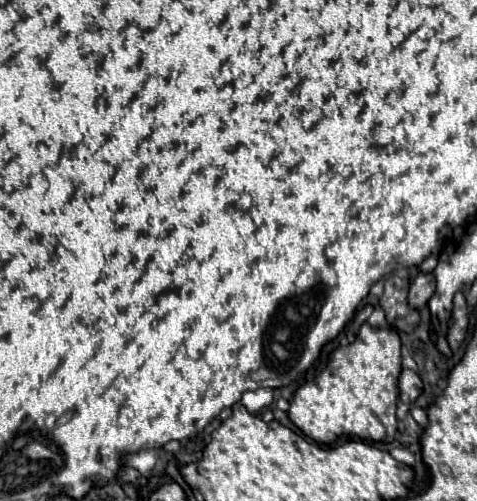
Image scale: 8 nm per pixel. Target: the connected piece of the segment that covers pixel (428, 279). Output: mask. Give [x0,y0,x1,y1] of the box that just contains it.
[409,273,435,309]

